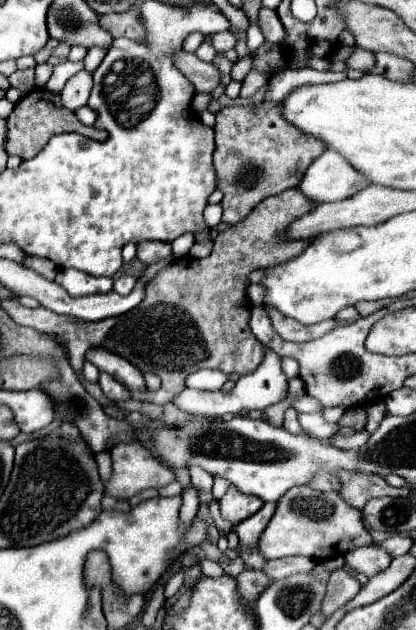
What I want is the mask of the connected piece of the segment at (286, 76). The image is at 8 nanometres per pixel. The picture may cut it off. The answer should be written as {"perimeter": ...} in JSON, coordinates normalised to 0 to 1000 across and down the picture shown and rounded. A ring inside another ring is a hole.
{"perimeter":[[[709,110],[709,113],[666,113],[651,125],[647,125],[647,141],[632,154],[632,160],[651,160],[651,163],[680,163],[685,154],[724,135],[762,135],[762,132],[796,132],[796,129],[815,129],[829,125],[834,116],[772,116],[757,110]]]}

